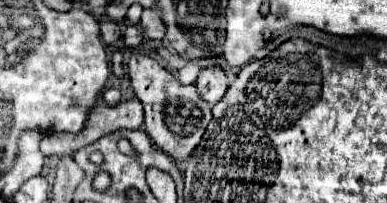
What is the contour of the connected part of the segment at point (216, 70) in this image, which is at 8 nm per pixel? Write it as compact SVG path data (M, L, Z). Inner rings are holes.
M210 65L200 71L200 75L196 79L196 87L198 87L200 97L204 101L208 101L210 105L214 105L228 91L228 77L220 65Z

